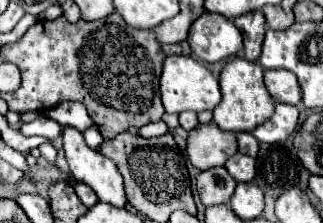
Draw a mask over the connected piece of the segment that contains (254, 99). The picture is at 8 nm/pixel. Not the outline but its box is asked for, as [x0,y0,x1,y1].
[214,58,274,132]

